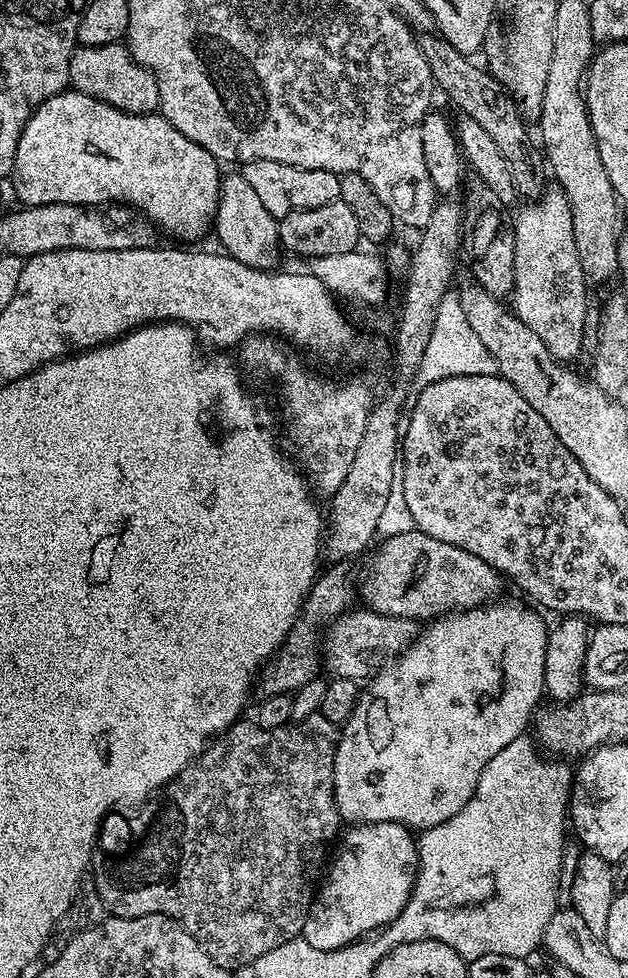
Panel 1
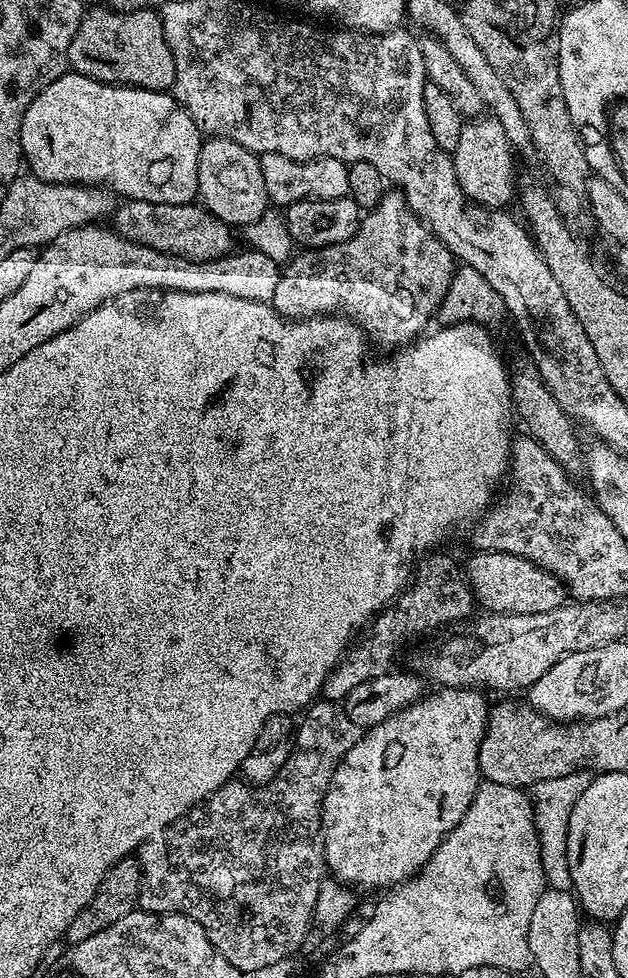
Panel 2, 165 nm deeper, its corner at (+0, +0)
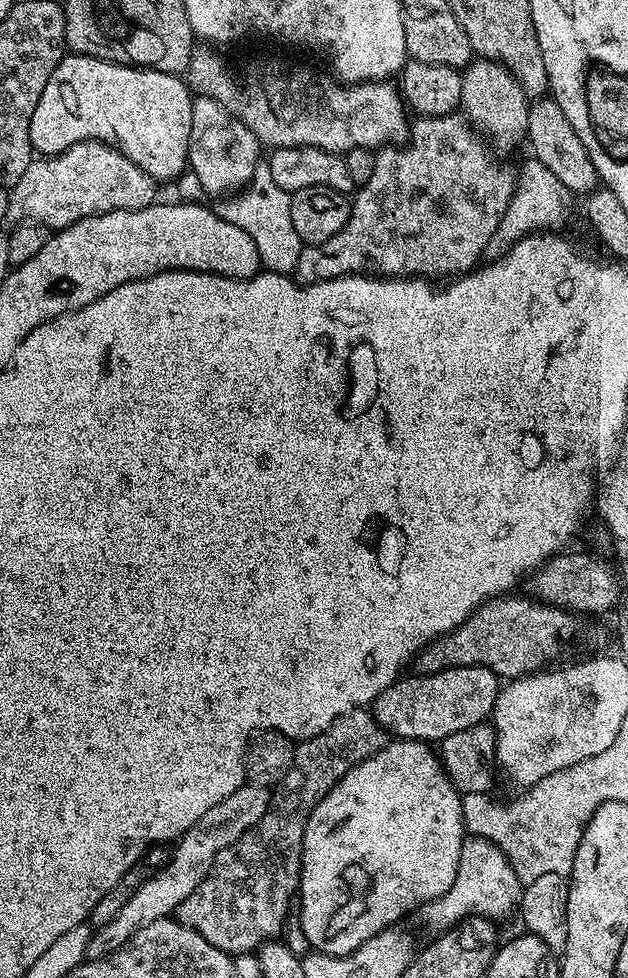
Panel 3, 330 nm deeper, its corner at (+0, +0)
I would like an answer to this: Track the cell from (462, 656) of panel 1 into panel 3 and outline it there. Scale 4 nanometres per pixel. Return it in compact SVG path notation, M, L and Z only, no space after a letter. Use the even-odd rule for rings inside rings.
M393 739L382 750L378 750L370 758L366 758L361 764L352 765L352 769L332 787L314 806L310 818L306 822L306 834L302 842L302 858L300 859L300 886L298 889L298 908L300 904L300 932L309 945L309 949L324 952L327 956L345 956L362 942L374 938L374 934L384 932L387 928L399 925L400 919L407 912L423 909L425 904L432 903L450 886L454 886L454 878L458 874L458 862L462 854L462 846L466 839L464 827L464 811L462 810L462 793L450 782L448 775L444 773L444 765L437 753L432 752L427 743L422 740Z

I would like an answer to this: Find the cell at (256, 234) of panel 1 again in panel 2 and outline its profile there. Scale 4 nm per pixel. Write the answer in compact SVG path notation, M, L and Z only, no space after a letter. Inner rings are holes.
M208 136L201 143L198 182L200 183L198 196L203 207L224 224L229 226L253 224L269 211L270 205L266 186L262 183L259 155L246 150L246 146L238 146L238 142L230 142L230 138Z

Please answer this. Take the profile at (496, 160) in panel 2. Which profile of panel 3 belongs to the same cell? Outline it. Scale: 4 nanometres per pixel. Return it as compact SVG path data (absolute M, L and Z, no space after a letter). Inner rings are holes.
M476 58L463 69L460 108L468 123L493 149L501 153L512 152L519 146L520 140L522 144L528 134L529 107L529 96L504 64L499 64L497 60Z

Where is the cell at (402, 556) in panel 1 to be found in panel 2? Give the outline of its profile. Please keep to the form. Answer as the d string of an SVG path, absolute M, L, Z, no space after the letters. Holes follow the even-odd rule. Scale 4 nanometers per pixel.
M473 551L466 564L466 579L472 588L477 605L491 614L542 614L546 610L558 610L566 602L566 589L562 581L550 570L544 570L534 562L518 554Z

